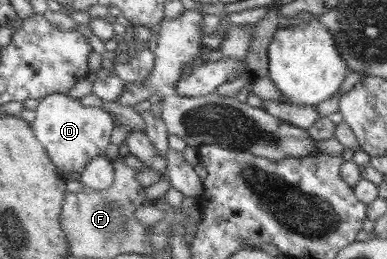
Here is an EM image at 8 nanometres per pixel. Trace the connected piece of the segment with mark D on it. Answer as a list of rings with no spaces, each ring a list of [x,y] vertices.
[[[53,93],[41,100],[34,121],[36,135],[52,155],[62,174],[83,174],[91,160],[106,156],[118,123],[111,112],[102,107],[84,106],[79,99],[63,93]]]

